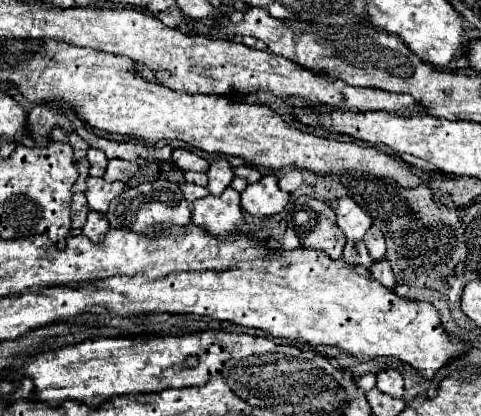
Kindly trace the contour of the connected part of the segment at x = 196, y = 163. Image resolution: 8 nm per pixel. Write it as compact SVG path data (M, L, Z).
M175 148L171 160L173 160L181 170L185 170L185 172L187 172L187 170L207 172L207 168L209 168L209 162L207 162L203 156L199 156L199 154L195 154L193 150L189 150L189 148Z

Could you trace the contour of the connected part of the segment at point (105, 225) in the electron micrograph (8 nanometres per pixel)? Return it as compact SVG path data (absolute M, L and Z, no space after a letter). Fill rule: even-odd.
M89 212L87 214L87 222L81 228L81 232L91 240L91 242L103 242L105 234L109 230L109 222L105 214L97 214L97 212Z

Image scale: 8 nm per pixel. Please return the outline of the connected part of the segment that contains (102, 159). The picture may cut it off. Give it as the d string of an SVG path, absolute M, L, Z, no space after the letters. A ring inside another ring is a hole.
M89 148L87 150L87 160L91 164L89 168L89 176L103 176L105 174L105 166L107 166L107 156L101 150Z

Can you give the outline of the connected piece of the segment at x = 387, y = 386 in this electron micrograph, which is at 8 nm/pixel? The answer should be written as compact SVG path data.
M391 368L381 370L377 374L377 388L393 398L401 398L403 396L403 378L397 370L391 370Z

